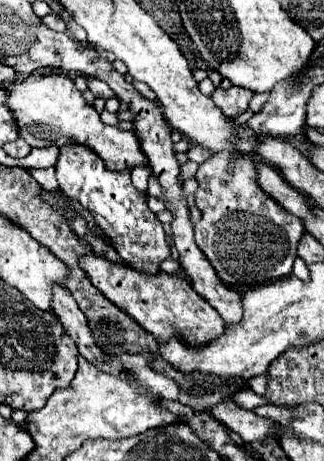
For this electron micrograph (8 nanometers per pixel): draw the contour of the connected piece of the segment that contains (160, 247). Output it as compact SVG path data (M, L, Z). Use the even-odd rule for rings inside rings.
M65 145L59 151L61 153L55 165L59 189L67 197L79 201L81 207L93 215L97 227L105 233L121 259L125 259L137 271L161 273L159 265L171 255L169 243L161 221L147 207L147 197L133 187L131 173L109 171L99 155L81 145Z

